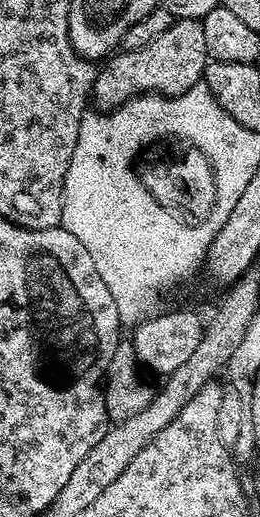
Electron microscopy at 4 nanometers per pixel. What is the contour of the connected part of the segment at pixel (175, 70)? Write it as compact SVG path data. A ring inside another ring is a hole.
M175 19L171 27L165 29L161 37L145 45L145 49L120 50L96 70L91 90L94 106L96 103L99 109L122 107L125 101L136 99L138 95L180 95L202 80L208 62L202 22L198 19Z

